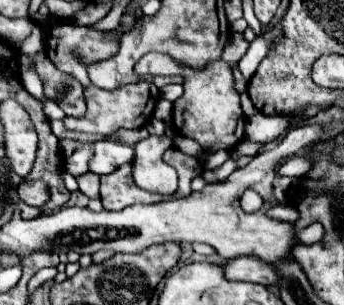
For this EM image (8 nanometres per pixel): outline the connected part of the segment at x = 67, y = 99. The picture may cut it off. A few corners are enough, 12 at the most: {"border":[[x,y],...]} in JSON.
{"border":[[45,53],[35,55],[45,97],[83,117],[83,87]]}

